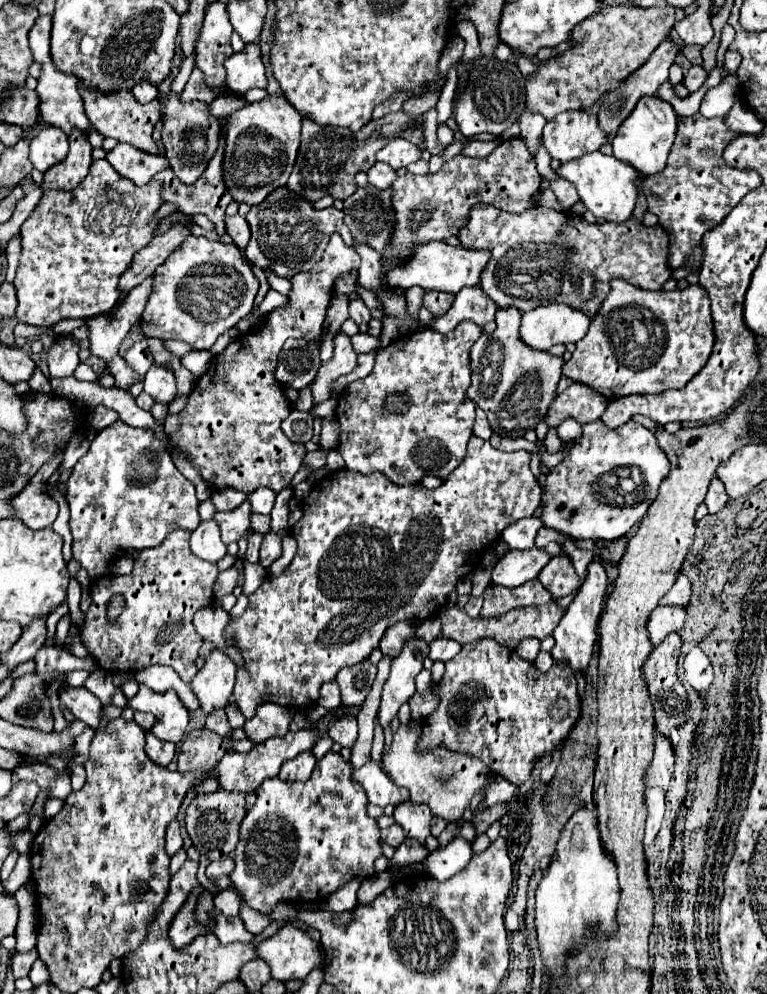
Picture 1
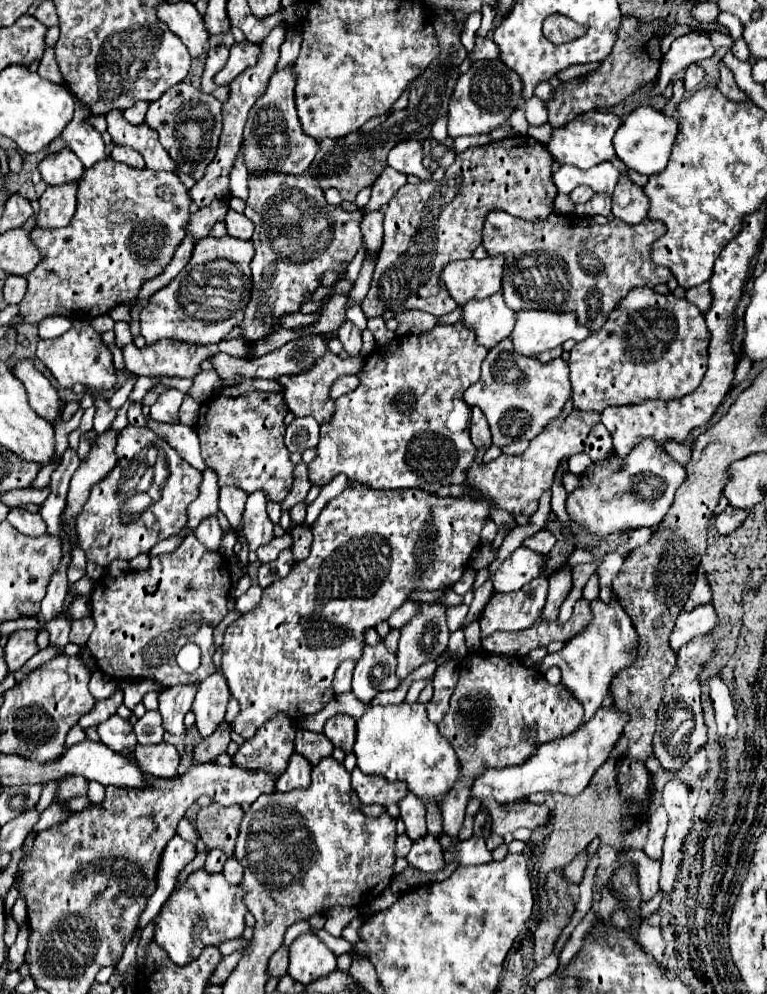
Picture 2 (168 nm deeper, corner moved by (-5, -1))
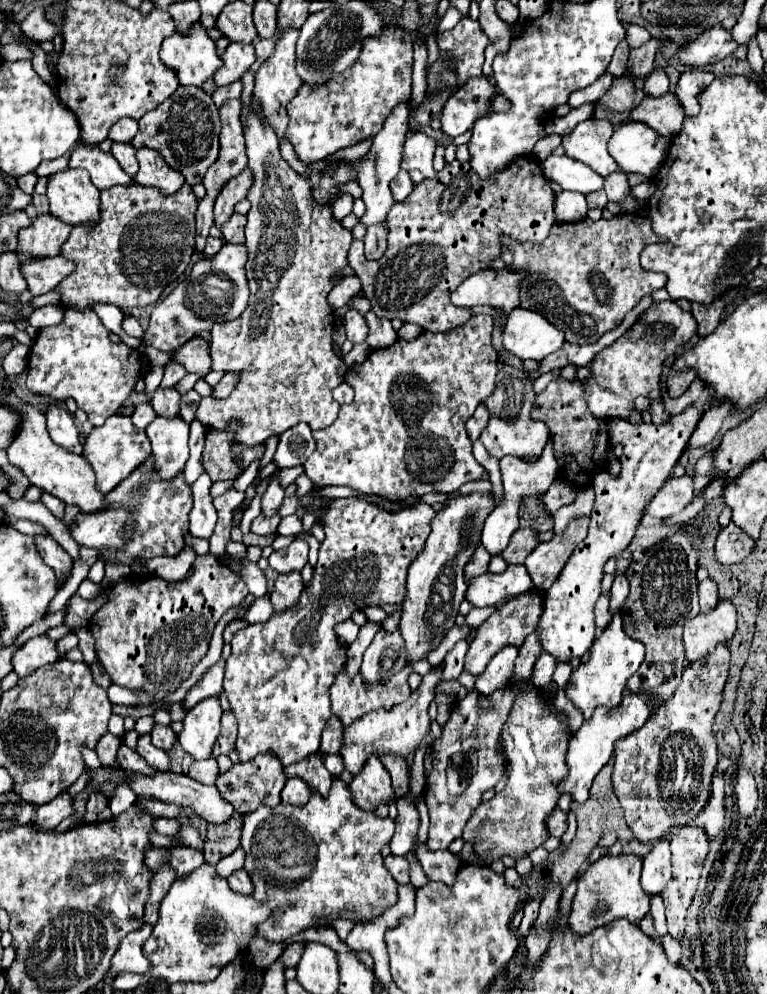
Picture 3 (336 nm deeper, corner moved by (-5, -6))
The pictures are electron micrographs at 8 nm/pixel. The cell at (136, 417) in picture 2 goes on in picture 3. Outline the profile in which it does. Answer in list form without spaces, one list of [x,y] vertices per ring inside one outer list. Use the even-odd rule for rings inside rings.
[[[140,404],[140,406],[134,410],[134,414],[132,414],[132,424],[134,424],[134,428],[144,430],[154,418],[156,418],[154,408],[152,408],[150,404]]]

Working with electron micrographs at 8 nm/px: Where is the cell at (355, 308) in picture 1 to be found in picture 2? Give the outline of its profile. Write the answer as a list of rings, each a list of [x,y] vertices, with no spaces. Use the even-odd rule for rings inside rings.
[[[518,135],[518,137],[510,137],[510,139],[504,139],[504,141],[496,141],[496,143],[490,143],[490,145],[482,145],[482,147],[470,147],[462,153],[458,153],[456,161],[446,169],[446,181],[432,181],[432,183],[418,183],[418,185],[404,185],[394,197],[392,201],[388,203],[386,211],[384,211],[384,243],[382,243],[382,249],[378,253],[378,259],[376,259],[376,269],[374,269],[374,275],[372,275],[372,283],[370,283],[370,291],[366,295],[366,299],[362,301],[362,311],[366,317],[374,317],[374,315],[382,315],[384,311],[396,311],[396,313],[402,313],[402,311],[412,311],[412,309],[420,309],[420,311],[426,311],[426,313],[432,313],[434,317],[442,317],[442,315],[448,315],[456,309],[456,303],[454,299],[448,295],[446,287],[442,285],[440,281],[440,273],[442,269],[450,263],[450,261],[458,261],[458,259],[470,259],[474,249],[482,243],[482,227],[484,227],[484,219],[486,215],[492,211],[492,209],[498,209],[498,211],[506,211],[510,215],[518,215],[520,219],[524,221],[544,221],[552,211],[554,211],[554,199],[558,195],[556,191],[556,185],[552,181],[552,167],[554,159],[552,155],[548,153],[548,149],[538,143],[536,139],[528,137],[528,135]]]

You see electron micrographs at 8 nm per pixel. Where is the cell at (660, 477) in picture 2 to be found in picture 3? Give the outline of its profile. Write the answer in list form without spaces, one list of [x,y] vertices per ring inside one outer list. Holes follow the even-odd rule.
[[[690,476],[670,478],[666,484],[656,492],[656,496],[646,504],[644,516],[652,516],[664,520],[680,510],[684,510],[694,500],[694,486]]]

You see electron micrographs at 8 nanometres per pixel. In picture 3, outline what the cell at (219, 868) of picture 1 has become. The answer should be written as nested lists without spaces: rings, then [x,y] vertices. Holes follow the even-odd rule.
[[[238,870],[234,872],[230,878],[228,878],[228,884],[234,892],[238,894],[250,894],[252,892],[252,882],[250,882],[250,876],[246,874],[246,870]]]

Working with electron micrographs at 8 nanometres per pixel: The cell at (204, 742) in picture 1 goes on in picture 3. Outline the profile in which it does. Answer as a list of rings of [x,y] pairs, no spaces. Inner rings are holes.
[[[224,712],[222,714],[222,730],[214,744],[212,756],[218,758],[220,754],[230,754],[234,750],[234,744],[236,744],[236,718],[232,712]]]

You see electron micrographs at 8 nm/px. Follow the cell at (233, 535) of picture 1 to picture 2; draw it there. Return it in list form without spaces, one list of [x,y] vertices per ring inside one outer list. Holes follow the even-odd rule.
[[[254,491],[248,495],[246,501],[246,509],[242,515],[242,535],[248,539],[250,543],[250,551],[256,551],[262,545],[268,545],[274,539],[274,525],[268,519],[266,513],[266,503],[268,497],[262,491]]]

